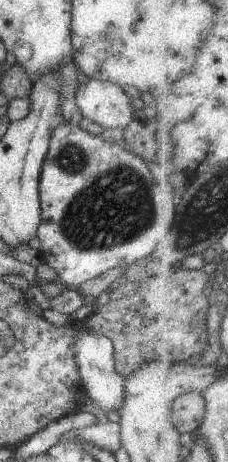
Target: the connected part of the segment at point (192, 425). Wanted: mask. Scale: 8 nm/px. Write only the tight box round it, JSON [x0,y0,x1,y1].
[173,392,206,434]

